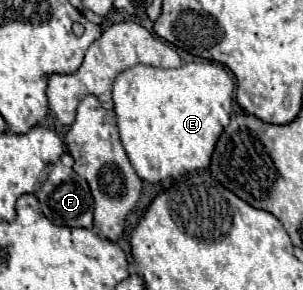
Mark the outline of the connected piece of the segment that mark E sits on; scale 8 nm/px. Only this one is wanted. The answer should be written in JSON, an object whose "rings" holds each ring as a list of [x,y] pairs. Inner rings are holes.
{"rings":[[[209,60],[183,63],[175,69],[135,65],[119,73],[113,83],[117,127],[137,175],[155,183],[209,167],[213,147],[229,123],[233,89],[229,71]]]}

